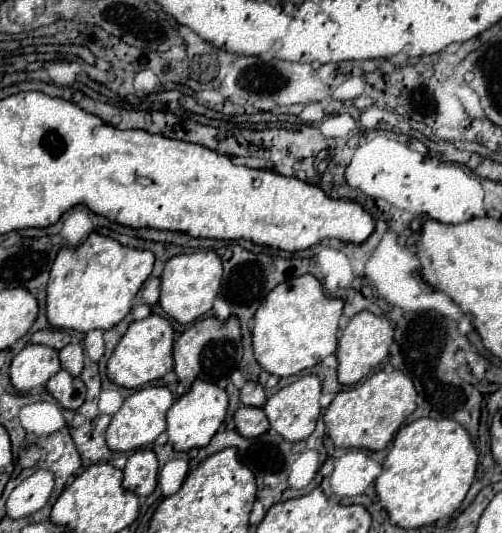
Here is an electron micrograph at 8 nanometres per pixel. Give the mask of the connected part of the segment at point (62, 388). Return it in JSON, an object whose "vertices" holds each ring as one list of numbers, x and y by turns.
{"vertices":[[60,370,48,380,48,392,68,410,76,410,86,398,84,382,76,376,70,376,66,370]]}

